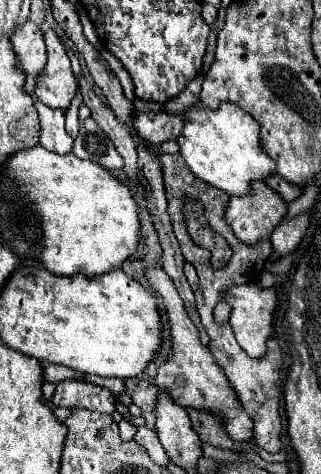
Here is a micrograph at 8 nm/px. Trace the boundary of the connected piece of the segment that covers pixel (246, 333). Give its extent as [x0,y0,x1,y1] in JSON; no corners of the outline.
[227,283,277,359]

